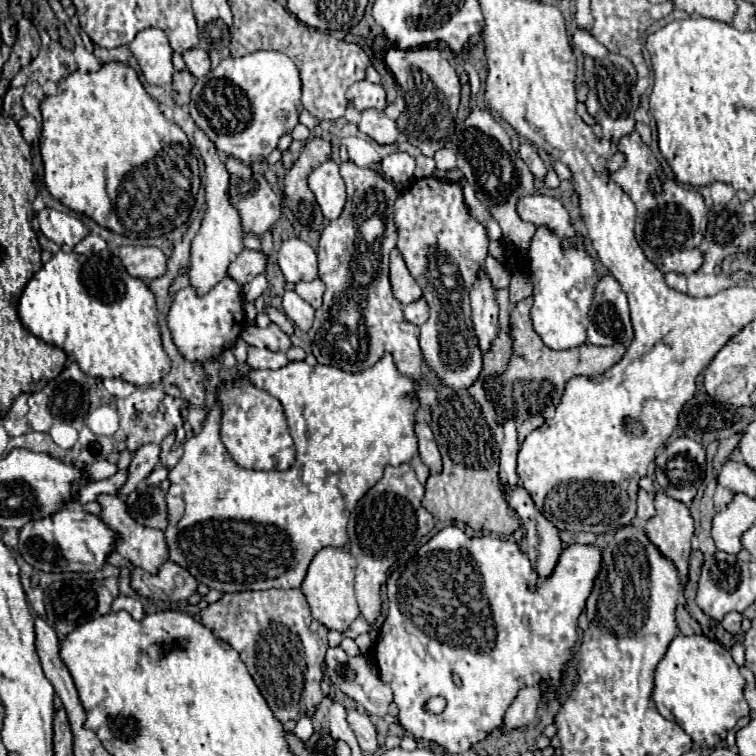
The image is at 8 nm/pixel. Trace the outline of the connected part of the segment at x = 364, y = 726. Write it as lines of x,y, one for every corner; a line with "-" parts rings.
350,710
348,712
348,724
356,734
356,740
362,748
362,752
374,754
378,750
378,740
376,740
376,728
374,724
368,720
366,714
360,714
358,710

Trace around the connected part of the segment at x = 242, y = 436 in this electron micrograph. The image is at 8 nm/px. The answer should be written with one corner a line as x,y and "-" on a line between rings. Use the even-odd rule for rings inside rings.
238,378
230,390
218,392
218,402
222,408
222,442
240,466
252,470
286,470
292,466
294,442
276,398

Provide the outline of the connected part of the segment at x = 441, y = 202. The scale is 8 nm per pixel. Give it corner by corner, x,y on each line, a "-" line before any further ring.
434,176
416,180
408,192
398,196
394,204
394,224
398,230
396,246
404,256
408,272
418,282
426,302
430,304
430,318
420,332
420,350
424,354
424,360
444,386
454,390
470,388
482,370
482,350
478,348
478,340
474,334
468,294
470,294
470,286
474,282
476,270
484,264
488,254
490,240
488,240
486,226
480,220
476,220
470,208
466,206
460,182
444,182

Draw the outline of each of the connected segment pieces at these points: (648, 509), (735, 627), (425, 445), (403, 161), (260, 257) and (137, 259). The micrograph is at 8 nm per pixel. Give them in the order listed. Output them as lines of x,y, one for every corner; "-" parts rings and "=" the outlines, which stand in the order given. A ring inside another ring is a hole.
638,490
638,504
636,504
636,516
638,516
638,520
648,520
648,518
652,518
654,516
654,496
650,494
650,492
646,492
646,490
=
728,612
728,616
724,616
722,620
722,626
726,632
740,632
740,622
742,622
742,616
738,612
=
416,422
416,438
418,438
418,452
420,452
420,458
422,462
430,468
430,472
440,472
442,468
442,462
440,462
440,452
438,452
438,446
436,446
436,440
432,436
432,430
426,422
=
396,152
382,158
380,166
382,166
382,174
390,178
394,184
404,184
414,176
414,158
408,156
406,152
=
242,250
240,256
230,264
228,276
236,280
240,286
248,284
254,276
262,274
266,268
266,256
262,252
252,252
252,250
=
122,246
120,260
126,272
134,278
154,280
166,274
166,256
160,248
152,246

